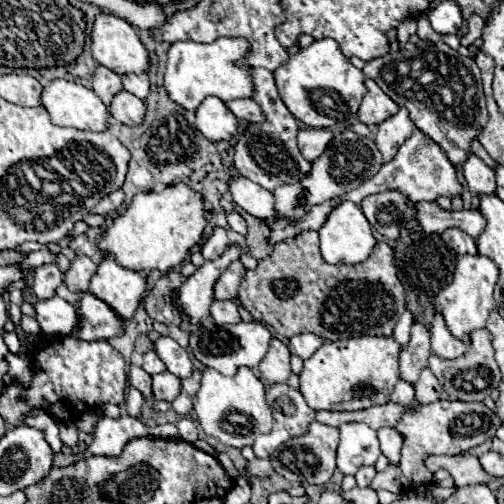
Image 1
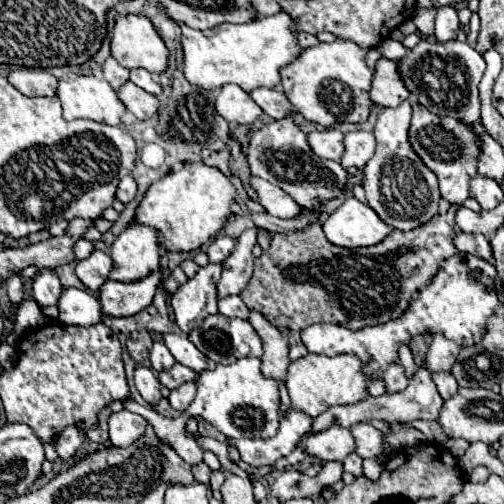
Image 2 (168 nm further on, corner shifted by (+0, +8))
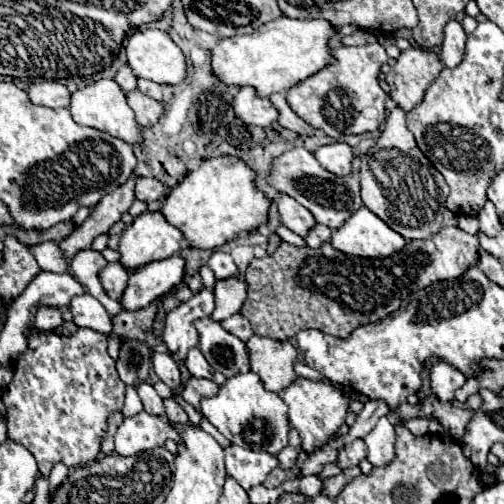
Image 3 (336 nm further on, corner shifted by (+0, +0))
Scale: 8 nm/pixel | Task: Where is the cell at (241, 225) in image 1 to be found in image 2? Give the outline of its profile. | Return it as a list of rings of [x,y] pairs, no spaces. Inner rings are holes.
[[[252,212],[250,218],[252,218],[254,226],[264,228],[264,230],[268,230],[270,234],[276,234],[276,232],[294,232],[294,230],[300,230],[300,228],[304,228],[304,226],[310,224],[310,222],[322,222],[326,216],[304,214],[304,216],[300,216],[298,220],[296,220],[296,218],[294,218],[294,220],[282,220],[282,218],[270,216],[268,212],[262,212],[262,214]]]

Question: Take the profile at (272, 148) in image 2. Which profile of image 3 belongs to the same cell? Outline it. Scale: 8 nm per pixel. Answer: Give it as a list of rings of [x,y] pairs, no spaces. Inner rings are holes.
[[[294,148],[290,152],[284,152],[280,158],[276,158],[270,184],[280,192],[298,200],[314,214],[316,222],[332,230],[342,228],[344,220],[348,220],[348,216],[352,216],[362,206],[358,176],[336,176],[328,172],[306,148]]]

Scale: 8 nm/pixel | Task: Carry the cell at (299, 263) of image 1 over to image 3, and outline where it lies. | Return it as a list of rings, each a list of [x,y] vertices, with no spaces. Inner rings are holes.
[[[442,228],[438,234],[426,240],[410,240],[402,252],[384,260],[348,256],[334,250],[330,244],[322,244],[320,248],[310,248],[310,246],[296,248],[290,246],[288,242],[282,242],[274,254],[264,258],[252,258],[252,262],[248,264],[244,272],[244,282],[248,284],[248,296],[244,300],[240,314],[250,322],[256,336],[288,340],[304,328],[316,328],[326,334],[346,338],[354,328],[382,320],[388,314],[396,312],[402,300],[408,298],[408,294],[422,290],[434,282],[462,276],[470,266],[476,264],[478,254],[480,254],[478,236],[466,234],[460,228]]]

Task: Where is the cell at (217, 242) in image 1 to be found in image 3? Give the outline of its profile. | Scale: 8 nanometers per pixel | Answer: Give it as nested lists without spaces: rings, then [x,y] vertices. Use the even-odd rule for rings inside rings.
[[[214,252],[208,260],[208,266],[212,268],[212,272],[218,280],[224,280],[228,276],[238,276],[238,268],[228,252]]]

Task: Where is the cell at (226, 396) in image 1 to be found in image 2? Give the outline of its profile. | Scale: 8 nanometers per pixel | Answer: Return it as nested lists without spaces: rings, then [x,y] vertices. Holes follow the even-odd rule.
[[[242,358],[234,364],[216,364],[214,370],[200,372],[196,398],[186,414],[210,422],[226,438],[270,438],[278,432],[278,382],[264,378],[258,358]]]

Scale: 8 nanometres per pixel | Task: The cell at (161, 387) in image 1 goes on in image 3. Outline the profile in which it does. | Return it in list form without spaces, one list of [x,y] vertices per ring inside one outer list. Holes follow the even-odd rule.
[[[190,378],[186,388],[182,390],[182,396],[184,400],[194,406],[196,410],[200,410],[200,400],[202,398],[208,398],[208,396],[216,396],[216,392],[220,390],[220,386],[212,380],[200,380],[200,378]]]

